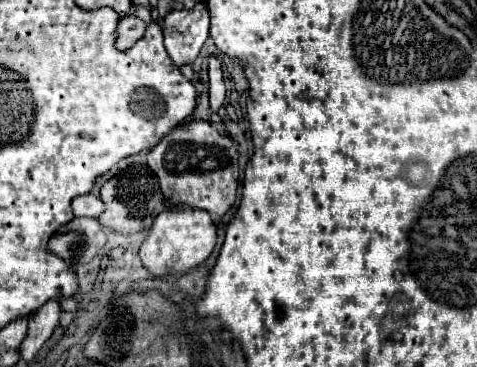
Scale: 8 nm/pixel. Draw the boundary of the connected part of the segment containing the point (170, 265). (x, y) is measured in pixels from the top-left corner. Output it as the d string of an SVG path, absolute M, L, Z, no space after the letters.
M173 208L173 210L163 210L155 222L153 228L149 230L149 236L139 248L139 258L143 266L153 274L153 276L167 276L173 270L187 272L193 266L203 264L213 248L215 248L215 224L211 216L205 210L199 208Z

